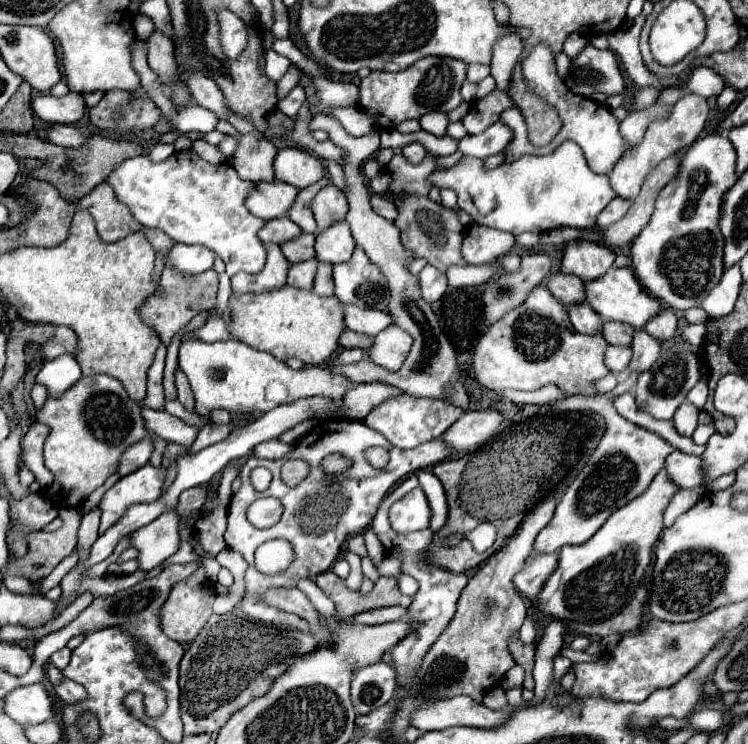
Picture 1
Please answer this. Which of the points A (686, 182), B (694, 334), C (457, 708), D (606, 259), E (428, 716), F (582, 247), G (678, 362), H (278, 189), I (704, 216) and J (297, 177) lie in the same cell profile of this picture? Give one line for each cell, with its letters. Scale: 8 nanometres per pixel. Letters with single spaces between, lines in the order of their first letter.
A I
B
C E
D F
G
H
J

